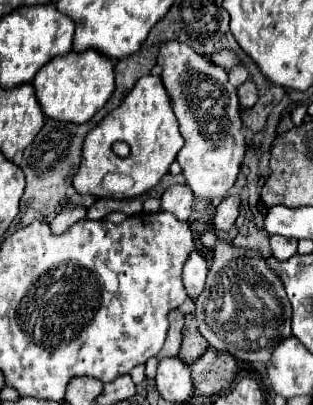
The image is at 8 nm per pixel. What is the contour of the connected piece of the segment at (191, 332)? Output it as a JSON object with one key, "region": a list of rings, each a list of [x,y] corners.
{"region":[[[189,313],[185,317],[185,329],[183,329],[183,345],[179,351],[179,359],[185,361],[187,365],[191,365],[197,357],[201,357],[207,351],[209,343],[201,337],[199,329],[197,329],[197,321],[195,315]]]}

